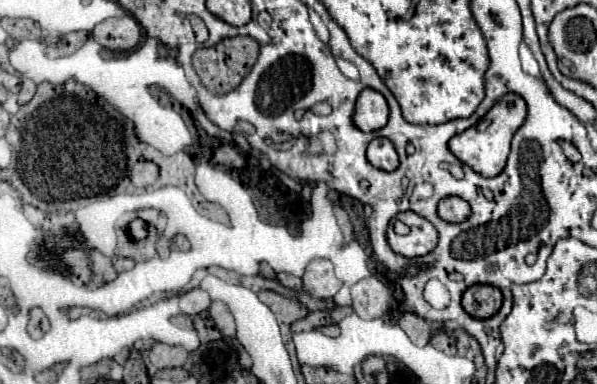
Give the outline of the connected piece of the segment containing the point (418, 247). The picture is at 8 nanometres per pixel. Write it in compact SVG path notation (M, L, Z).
M401 212L397 218L403 224L407 224L411 230L407 236L399 236L399 234L395 234L393 226L389 226L389 232L387 232L389 246L397 254L401 254L405 258L415 258L415 256L423 256L423 254L431 252L437 246L437 230L427 218L423 218L415 212Z

